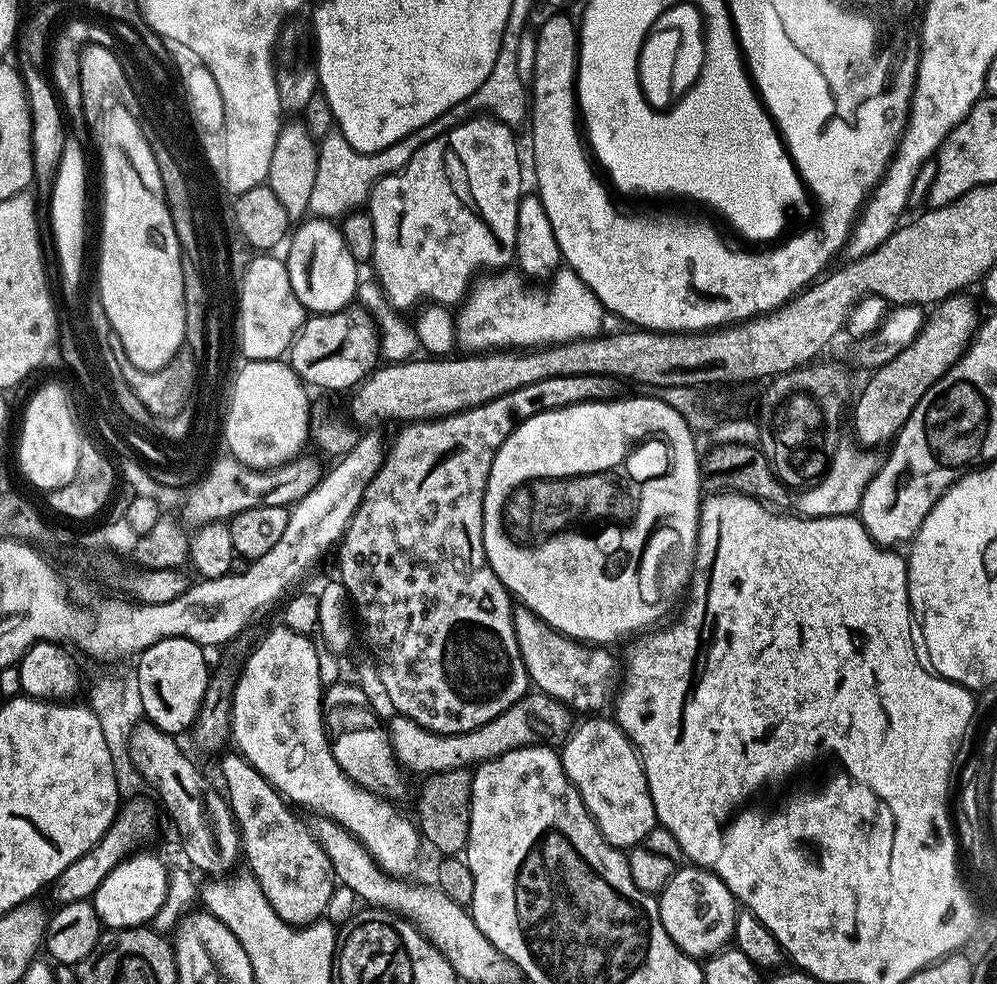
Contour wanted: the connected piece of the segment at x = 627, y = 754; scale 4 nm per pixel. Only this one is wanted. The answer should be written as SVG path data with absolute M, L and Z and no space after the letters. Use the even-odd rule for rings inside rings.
M588 718L585 724L577 723L573 727L569 737L564 741L562 745L562 751L560 752L560 761L564 764L564 772L568 775L569 782L578 790L578 794L582 798L582 802L588 808L588 813L594 818L594 822L598 826L598 830L602 830L602 834L609 840L615 848L621 850L630 850L634 845L642 843L646 838L646 834L650 834L650 830L654 830L658 826L656 819L656 811L654 810L654 802L650 798L650 790L648 789L648 783L646 782L646 774L644 773L644 767L640 761L640 756L636 753L636 748L632 745L628 736L623 730L620 729L619 724L615 719L608 718L608 720L596 720L600 718Z

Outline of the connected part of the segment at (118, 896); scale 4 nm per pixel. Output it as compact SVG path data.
M143 850L122 861L106 878L102 886L90 897L101 925L105 929L139 928L152 922L167 900L167 888L170 868L156 856Z

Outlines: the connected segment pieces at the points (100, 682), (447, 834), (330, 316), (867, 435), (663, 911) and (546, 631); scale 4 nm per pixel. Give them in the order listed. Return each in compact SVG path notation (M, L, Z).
M112 662L97 665L92 672L93 684L90 688L89 707L102 725L102 732L106 735L106 742L110 751L110 758L114 767L115 782L121 799L135 799L143 789L144 783L140 773L136 771L130 758L129 740L134 729L144 718L142 710L142 696L135 686L130 686L133 679L131 665L126 662Z
M455 768L449 772L433 772L420 788L420 797L416 800L415 823L425 841L428 840L440 851L441 857L460 856L468 847L468 831L470 830L470 806L472 805L472 772L467 768Z
M349 306L340 312L309 315L290 349L290 363L297 376L305 385L313 389L325 388L328 392L355 389L377 367L380 359L376 324L367 310L359 306Z
M957 294L941 300L931 309L930 315L924 321L924 328L902 354L898 354L889 362L881 364L875 369L876 373L864 384L864 389L859 389L854 400L854 407L850 412L850 424L856 431L857 445L868 450L876 450L879 444L887 445L896 439L902 430L906 418L918 406L922 394L946 374L951 364L968 347L978 327L976 308L967 300L967 295Z
M681 866L658 894L662 926L688 956L707 958L732 940L738 901L716 875L706 868Z
M523 606L513 607L512 621L518 638L522 662L528 671L529 681L539 691L562 702L573 713L596 714L599 708L613 703L612 679L616 676L616 660L604 646L589 646L555 632Z

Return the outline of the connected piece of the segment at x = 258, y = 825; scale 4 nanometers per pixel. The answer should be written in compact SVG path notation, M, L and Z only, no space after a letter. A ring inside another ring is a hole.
M231 751L223 753L225 756L220 760L220 776L224 779L223 791L232 810L239 841L242 843L243 859L244 856L248 859L247 871L258 882L262 894L266 894L266 902L274 906L276 913L286 923L303 926L321 919L327 910L327 902L338 885L334 870L330 866L330 858L326 858L326 850L322 850L311 827L295 816L297 813L290 807L289 801L272 787L272 783L262 778L262 774L258 774L258 770L254 770L254 766L250 766L250 762L245 760L239 751Z

